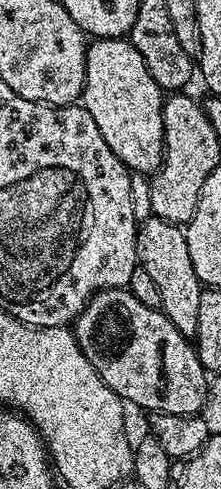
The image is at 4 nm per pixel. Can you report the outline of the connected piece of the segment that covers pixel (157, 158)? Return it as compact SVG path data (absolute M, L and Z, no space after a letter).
M93 38L86 47L86 77L82 105L94 117L106 145L128 170L145 177L160 168L164 160L164 130L162 129L162 109L165 92L150 77L146 61L138 54L138 49L127 38Z

